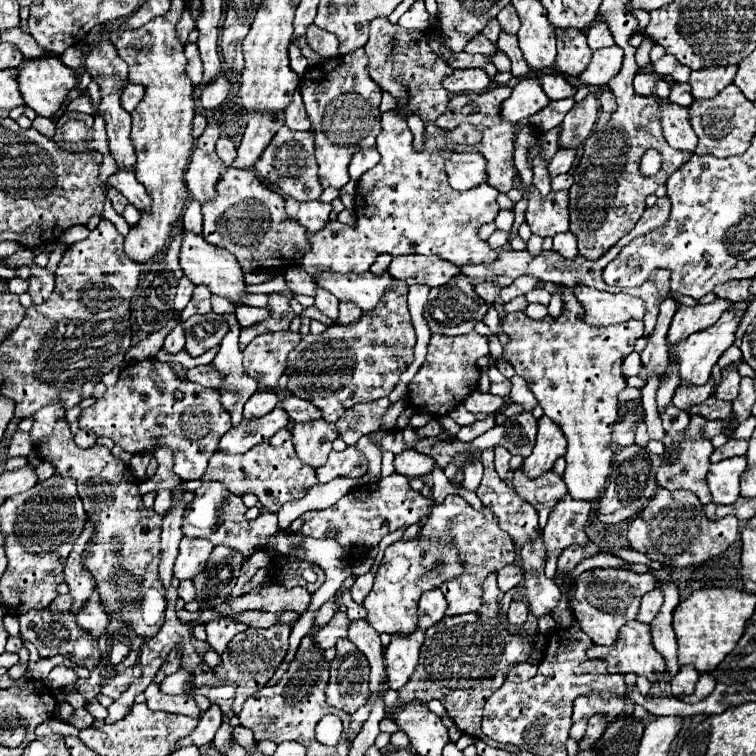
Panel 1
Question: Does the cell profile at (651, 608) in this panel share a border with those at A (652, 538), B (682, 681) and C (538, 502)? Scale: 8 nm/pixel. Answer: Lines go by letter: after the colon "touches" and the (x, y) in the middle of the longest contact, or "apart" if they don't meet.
A: apart
B: apart
C: apart

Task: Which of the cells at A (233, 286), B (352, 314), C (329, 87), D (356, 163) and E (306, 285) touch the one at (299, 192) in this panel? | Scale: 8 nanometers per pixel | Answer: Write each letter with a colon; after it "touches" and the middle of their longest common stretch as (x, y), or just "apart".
A: apart
B: apart
C: touches (316, 159)
D: apart
E: apart

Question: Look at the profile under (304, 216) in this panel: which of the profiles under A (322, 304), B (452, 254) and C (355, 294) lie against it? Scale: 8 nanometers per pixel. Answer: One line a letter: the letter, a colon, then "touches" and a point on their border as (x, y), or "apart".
A: apart
B: touches (320, 229)
C: apart

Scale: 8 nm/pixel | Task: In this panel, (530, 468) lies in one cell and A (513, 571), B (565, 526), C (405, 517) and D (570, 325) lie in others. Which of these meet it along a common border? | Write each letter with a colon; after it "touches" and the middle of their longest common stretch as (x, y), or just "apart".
A: apart
B: apart
C: apart
D: touches (557, 425)

